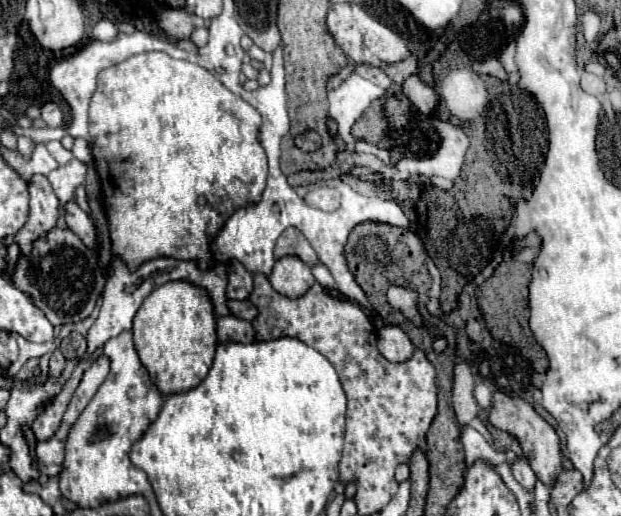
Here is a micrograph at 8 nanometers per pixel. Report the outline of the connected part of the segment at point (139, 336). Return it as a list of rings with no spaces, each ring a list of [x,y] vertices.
[[[187,281],[161,285],[143,301],[133,319],[133,343],[149,377],[163,395],[193,389],[205,379],[215,357],[217,337],[211,299],[207,293],[199,293],[195,285],[187,285]]]

